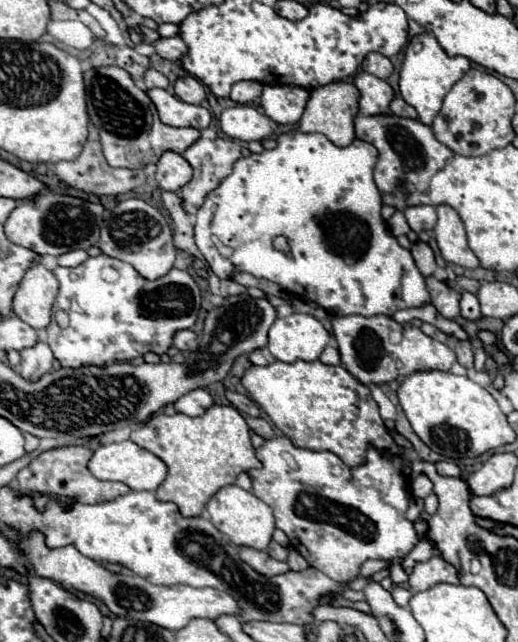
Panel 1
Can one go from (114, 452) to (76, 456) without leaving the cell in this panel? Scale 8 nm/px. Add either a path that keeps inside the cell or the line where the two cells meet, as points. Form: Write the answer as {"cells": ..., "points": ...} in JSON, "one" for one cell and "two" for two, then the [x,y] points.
{"cells":"two","points":[[93,447],[93,457],[91,457],[88,464],[91,473],[97,479],[103,481],[125,483],[125,485],[130,487],[130,490]]}

